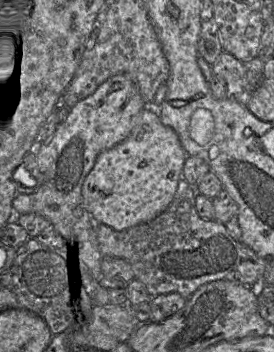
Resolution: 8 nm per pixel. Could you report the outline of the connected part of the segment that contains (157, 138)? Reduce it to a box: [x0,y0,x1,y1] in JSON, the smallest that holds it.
[82,106,187,231]

